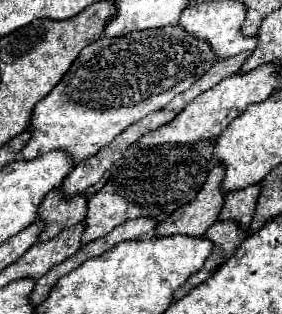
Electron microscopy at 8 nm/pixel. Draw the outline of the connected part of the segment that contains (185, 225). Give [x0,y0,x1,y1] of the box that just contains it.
[155,163,225,237]

